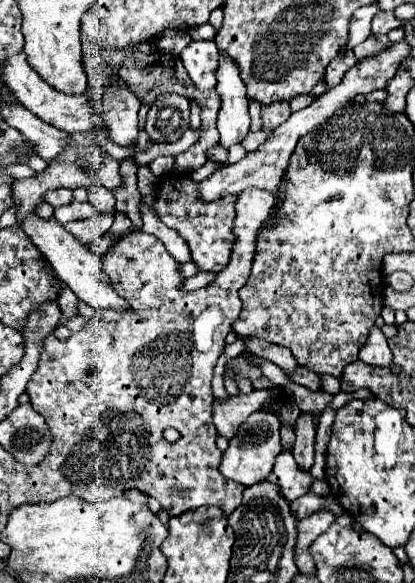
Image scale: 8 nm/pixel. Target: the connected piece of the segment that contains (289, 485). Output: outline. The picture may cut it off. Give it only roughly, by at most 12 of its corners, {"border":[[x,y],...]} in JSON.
{"border":[[293,449],[281,451],[267,479],[295,501],[313,477],[299,471]]}

